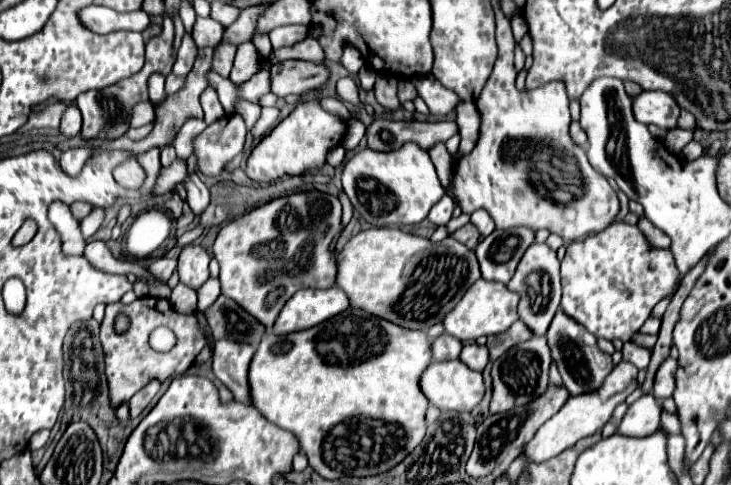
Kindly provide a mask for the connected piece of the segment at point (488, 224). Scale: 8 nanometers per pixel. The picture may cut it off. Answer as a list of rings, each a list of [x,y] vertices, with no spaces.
[[[477,210],[475,214],[471,214],[471,222],[477,226],[481,236],[489,236],[495,230],[495,222],[491,220],[491,216],[485,210]]]

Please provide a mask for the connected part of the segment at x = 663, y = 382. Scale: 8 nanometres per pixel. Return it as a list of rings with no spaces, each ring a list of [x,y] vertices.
[[[667,358],[657,374],[655,374],[655,382],[653,382],[653,396],[657,400],[663,400],[663,398],[669,398],[673,394],[673,386],[675,386],[675,366],[677,366],[677,360],[675,358]]]

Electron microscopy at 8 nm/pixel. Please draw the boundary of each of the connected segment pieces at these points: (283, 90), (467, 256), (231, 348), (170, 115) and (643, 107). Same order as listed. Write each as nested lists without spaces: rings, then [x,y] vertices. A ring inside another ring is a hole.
[[[285,60],[281,64],[273,64],[269,72],[271,72],[271,92],[279,98],[319,88],[329,78],[329,72],[323,64],[303,60]]]
[[[385,226],[385,228],[361,230],[339,250],[335,286],[347,294],[351,308],[365,310],[373,316],[379,316],[409,330],[427,332],[433,324],[443,320],[443,314],[455,308],[465,290],[479,278],[481,272],[475,252],[467,250],[467,246],[463,246],[455,238],[445,238],[443,242],[433,244],[427,238],[405,234],[399,228]]]
[[[227,338],[215,340],[213,346],[213,372],[233,392],[235,400],[251,404],[247,386],[247,366],[255,354],[251,344],[233,342]]]
[[[213,48],[199,50],[195,66],[187,74],[185,88],[155,108],[155,126],[147,136],[151,148],[163,148],[163,142],[167,142],[167,134],[181,128],[187,118],[203,118],[199,96],[207,88],[205,74],[211,70],[211,58]]]
[[[641,92],[633,98],[633,116],[641,124],[655,124],[661,128],[675,128],[679,118],[677,102],[665,92]]]

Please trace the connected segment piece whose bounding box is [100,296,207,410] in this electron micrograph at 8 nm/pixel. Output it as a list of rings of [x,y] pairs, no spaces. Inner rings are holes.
[[[143,296],[137,298],[131,304],[109,304],[105,310],[105,320],[100,326],[100,341],[105,352],[105,372],[109,380],[109,398],[113,410],[119,408],[123,402],[129,402],[133,394],[137,394],[143,386],[147,386],[151,380],[165,382],[173,374],[185,374],[187,368],[195,362],[197,354],[205,348],[205,336],[199,330],[199,318],[197,314],[181,314],[177,312],[169,300],[155,298],[155,296]],[[119,312],[125,312],[131,318],[131,326],[123,334],[115,334],[115,318]],[[157,326],[167,326],[175,332],[177,344],[169,352],[155,352],[149,346],[149,334]]]

